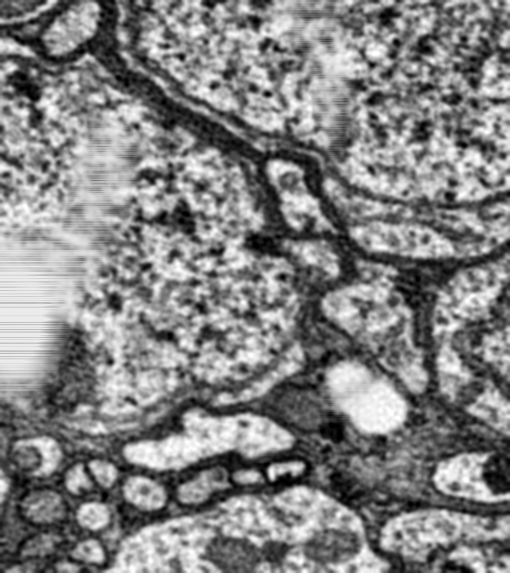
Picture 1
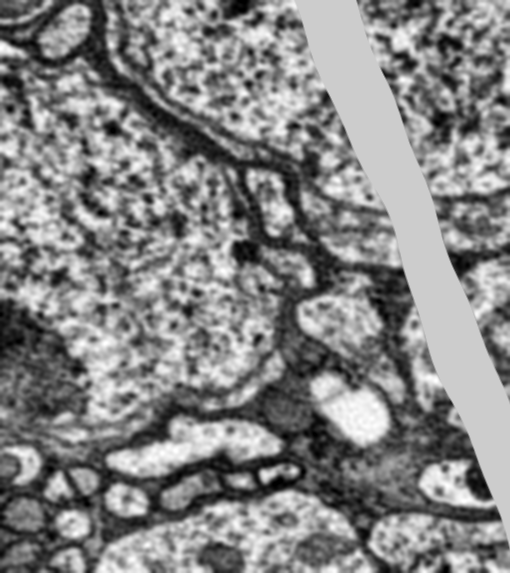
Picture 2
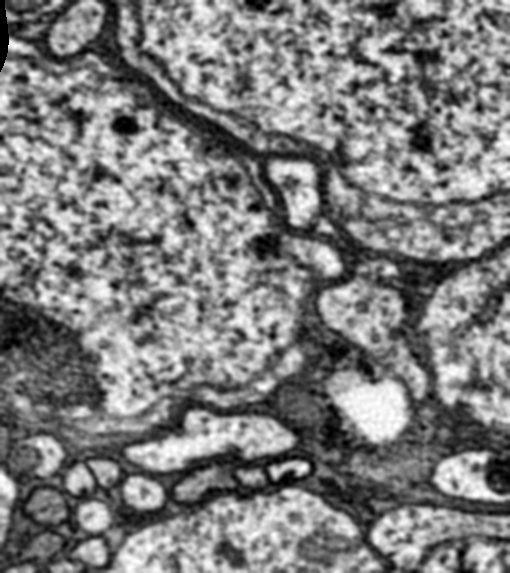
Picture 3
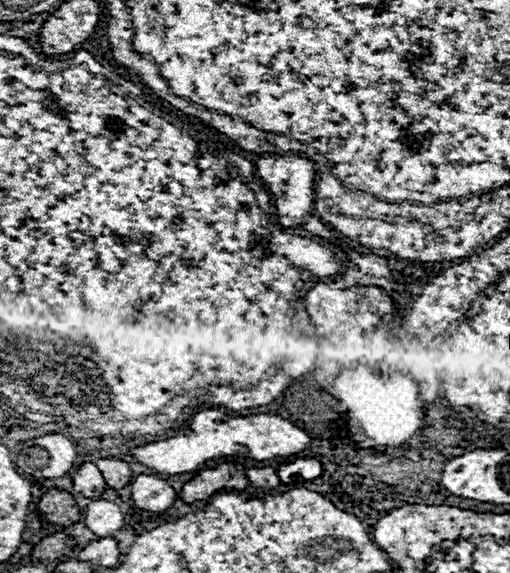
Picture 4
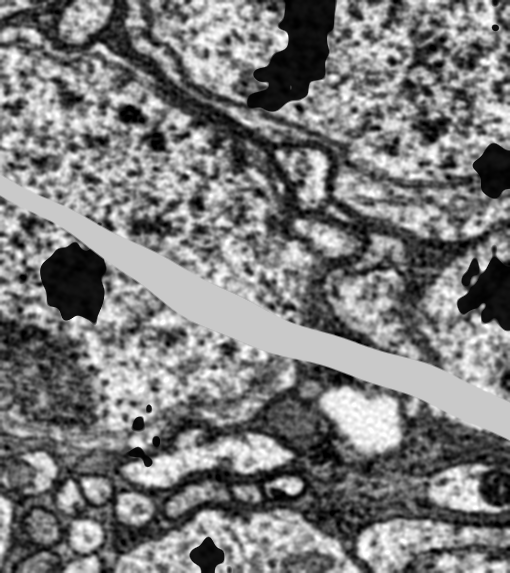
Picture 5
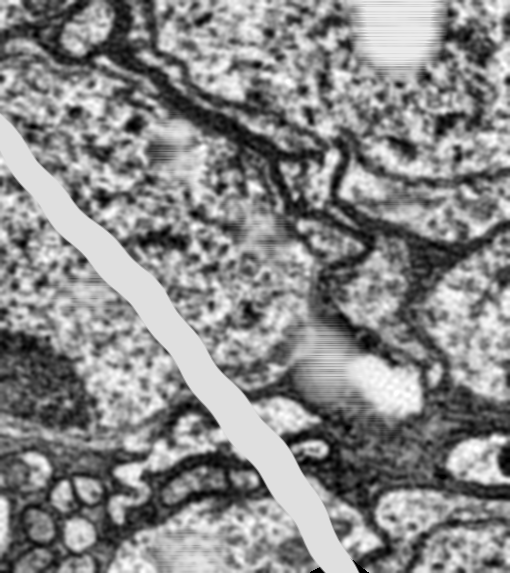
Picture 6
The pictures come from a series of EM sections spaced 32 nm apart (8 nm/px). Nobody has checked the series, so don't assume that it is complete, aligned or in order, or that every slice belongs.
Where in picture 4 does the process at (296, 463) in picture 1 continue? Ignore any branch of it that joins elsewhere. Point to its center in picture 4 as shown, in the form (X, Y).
(304, 469)

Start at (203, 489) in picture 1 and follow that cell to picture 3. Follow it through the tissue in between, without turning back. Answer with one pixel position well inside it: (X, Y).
(219, 476)

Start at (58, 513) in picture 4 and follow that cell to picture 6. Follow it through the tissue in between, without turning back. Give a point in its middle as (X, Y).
(42, 529)

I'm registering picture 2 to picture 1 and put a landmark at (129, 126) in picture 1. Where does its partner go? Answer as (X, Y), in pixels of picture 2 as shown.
(118, 130)

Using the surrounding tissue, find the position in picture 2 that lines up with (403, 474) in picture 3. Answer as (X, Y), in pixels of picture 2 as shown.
(390, 479)

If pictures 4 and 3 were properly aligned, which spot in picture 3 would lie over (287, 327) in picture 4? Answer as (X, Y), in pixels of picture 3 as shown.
(297, 324)

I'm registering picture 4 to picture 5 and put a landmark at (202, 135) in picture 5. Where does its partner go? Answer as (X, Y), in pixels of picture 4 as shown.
(186, 146)

